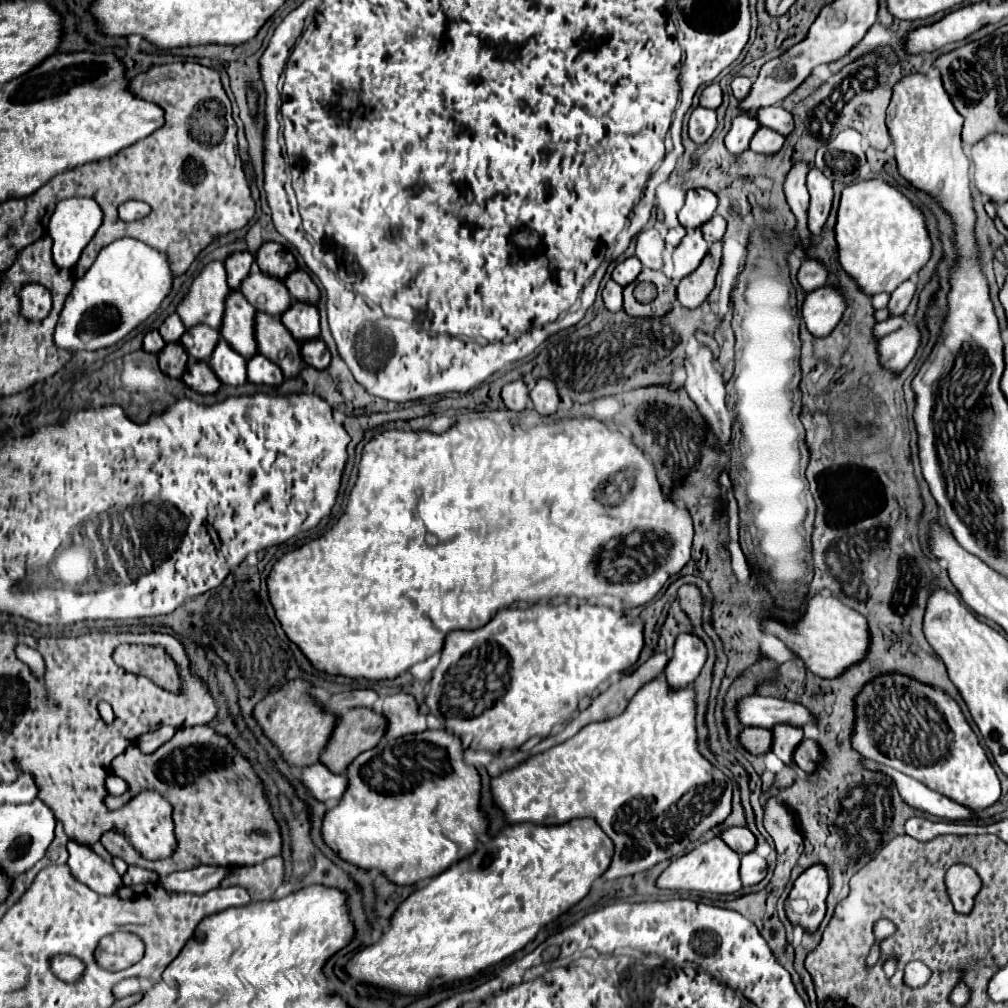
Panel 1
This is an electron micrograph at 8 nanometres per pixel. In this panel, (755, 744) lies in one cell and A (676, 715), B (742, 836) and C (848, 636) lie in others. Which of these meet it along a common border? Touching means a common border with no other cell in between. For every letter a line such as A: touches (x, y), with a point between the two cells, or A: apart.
A: apart
B: apart
C: apart

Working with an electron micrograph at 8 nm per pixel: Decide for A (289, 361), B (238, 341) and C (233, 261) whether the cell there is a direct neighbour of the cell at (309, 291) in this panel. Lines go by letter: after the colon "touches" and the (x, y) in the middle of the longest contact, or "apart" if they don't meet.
A: apart
B: apart
C: apart

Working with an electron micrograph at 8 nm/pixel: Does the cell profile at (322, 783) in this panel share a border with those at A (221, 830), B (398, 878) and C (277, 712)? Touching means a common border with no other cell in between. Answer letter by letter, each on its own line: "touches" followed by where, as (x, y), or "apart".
A: apart
B: touches (343, 792)
C: touches (309, 765)

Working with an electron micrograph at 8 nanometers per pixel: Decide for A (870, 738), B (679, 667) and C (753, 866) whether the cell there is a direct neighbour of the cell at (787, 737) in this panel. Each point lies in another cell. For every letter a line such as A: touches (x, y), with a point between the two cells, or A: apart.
A: apart
B: apart
C: apart

